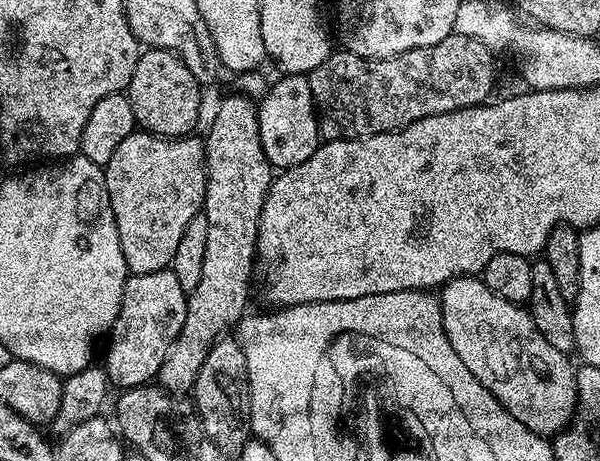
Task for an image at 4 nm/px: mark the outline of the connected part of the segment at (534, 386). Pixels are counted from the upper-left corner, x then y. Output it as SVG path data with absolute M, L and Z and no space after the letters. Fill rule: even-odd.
M461 275L445 284L440 302L444 333L448 333L456 357L498 398L505 411L543 437L553 437L570 426L578 405L575 364L566 360L567 352L552 349L544 341L525 306L496 297L481 278L472 275Z

